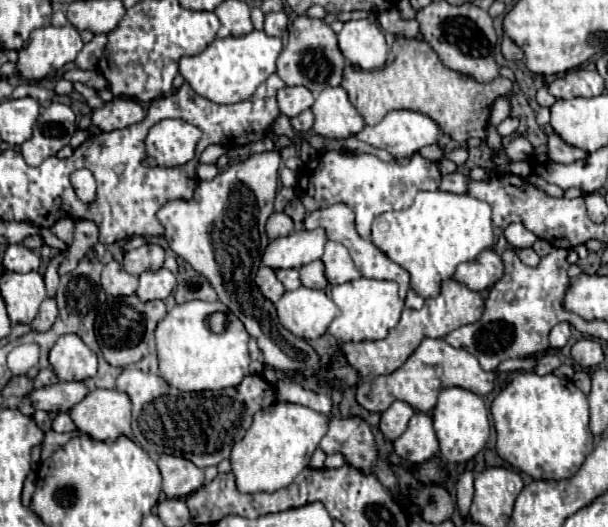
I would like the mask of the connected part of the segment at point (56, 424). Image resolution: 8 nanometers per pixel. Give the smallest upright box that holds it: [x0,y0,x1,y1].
[53,413,75,433]

